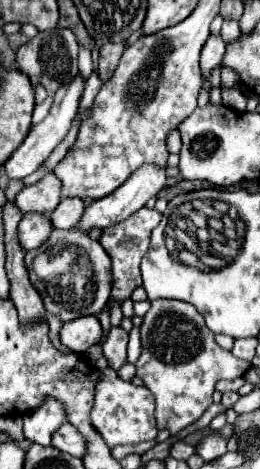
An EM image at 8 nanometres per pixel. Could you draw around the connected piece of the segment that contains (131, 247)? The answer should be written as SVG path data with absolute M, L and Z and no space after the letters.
M140 208L138 212L134 212L130 218L126 218L120 224L114 224L110 228L102 230L100 236L100 244L104 246L104 250L108 252L108 256L112 258L112 302L124 304L124 300L130 298L130 294L142 286L142 278L140 278L140 260L146 254L148 246L150 246L150 232L154 230L154 226L162 220L162 214L158 210L150 210L150 208Z

